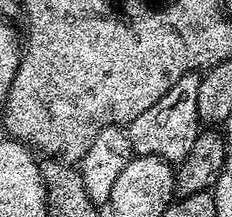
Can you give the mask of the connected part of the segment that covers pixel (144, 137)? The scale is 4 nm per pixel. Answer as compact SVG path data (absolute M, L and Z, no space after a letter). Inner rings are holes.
M195 72L186 74L186 78L178 78L150 110L138 114L126 126L128 141L132 147L133 153L137 156L157 156L169 162L179 162L190 154L190 146L198 138L202 130L202 121L198 114L198 82L200 76Z

